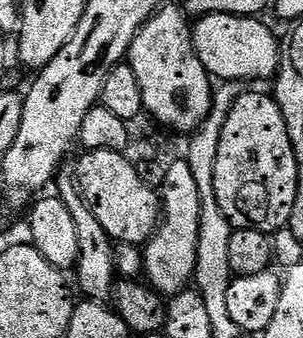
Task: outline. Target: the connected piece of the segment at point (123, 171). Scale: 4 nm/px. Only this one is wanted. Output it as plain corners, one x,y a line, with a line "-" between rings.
112,150
83,151
82,161
76,167
76,183
86,199
86,205
96,214
100,226
119,244
145,245
158,231
160,223
160,196
140,178
135,165
126,161
121,152

